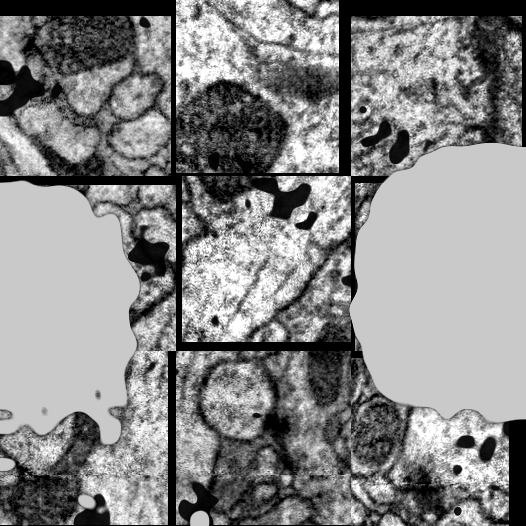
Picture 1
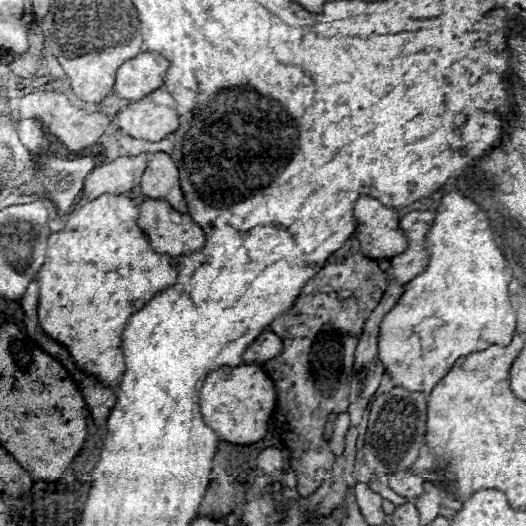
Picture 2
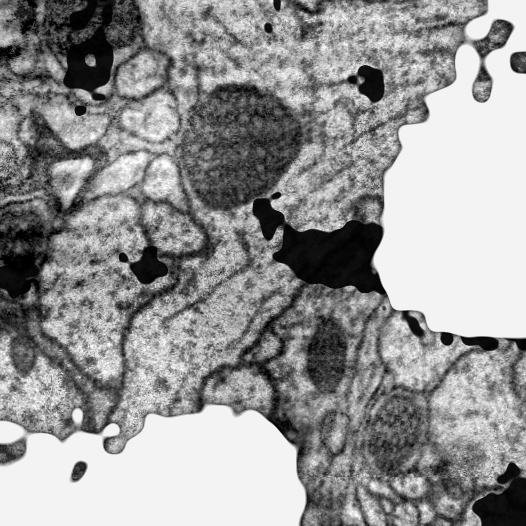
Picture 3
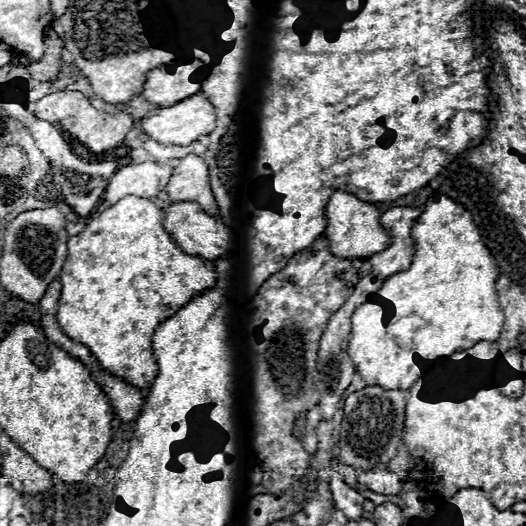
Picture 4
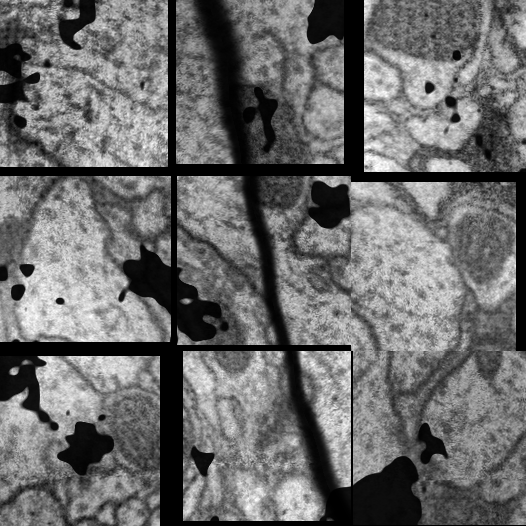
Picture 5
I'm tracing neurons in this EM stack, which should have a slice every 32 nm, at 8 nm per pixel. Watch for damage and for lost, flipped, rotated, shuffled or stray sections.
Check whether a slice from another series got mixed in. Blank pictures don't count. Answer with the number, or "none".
none

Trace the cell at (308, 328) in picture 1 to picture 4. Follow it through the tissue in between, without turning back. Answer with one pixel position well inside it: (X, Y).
(272, 370)

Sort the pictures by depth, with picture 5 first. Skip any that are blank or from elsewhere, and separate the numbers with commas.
5, 3, 2, 4, 1

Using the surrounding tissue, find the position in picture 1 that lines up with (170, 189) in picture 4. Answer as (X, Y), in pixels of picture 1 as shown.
(142, 195)

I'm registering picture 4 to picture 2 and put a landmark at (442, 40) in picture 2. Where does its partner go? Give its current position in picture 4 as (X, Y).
(419, 37)

